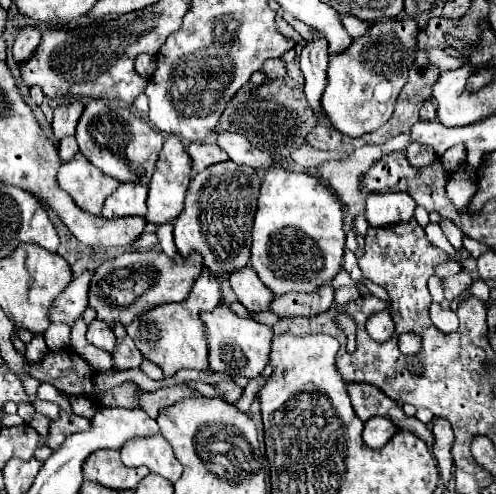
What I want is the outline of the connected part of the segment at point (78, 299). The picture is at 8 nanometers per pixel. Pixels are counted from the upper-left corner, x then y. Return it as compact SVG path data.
M85 270L79 278L75 278L65 292L61 292L57 296L57 300L51 306L49 318L51 322L65 322L67 326L71 326L87 308L87 292L89 292L89 284L91 284L91 276L95 272L93 270Z

